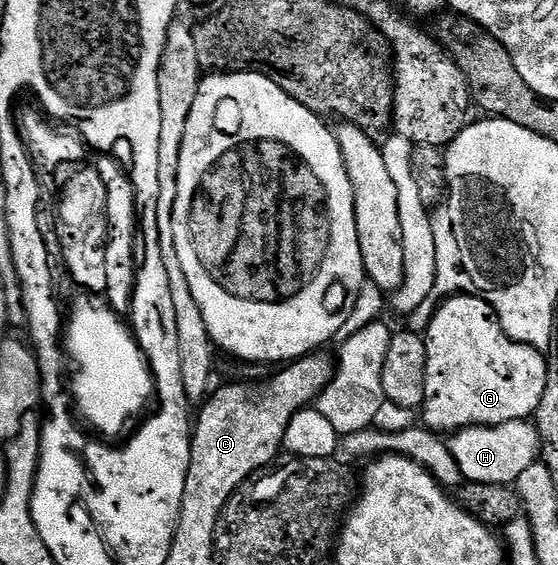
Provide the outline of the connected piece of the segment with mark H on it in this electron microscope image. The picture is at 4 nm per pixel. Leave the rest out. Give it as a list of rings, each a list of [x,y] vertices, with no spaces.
[[[528,419],[510,421],[493,427],[464,427],[451,436],[450,446],[454,453],[454,461],[458,461],[461,476],[469,483],[507,483],[515,484],[522,469],[530,469],[530,465],[537,462],[542,455],[542,440],[536,431],[535,422]]]

